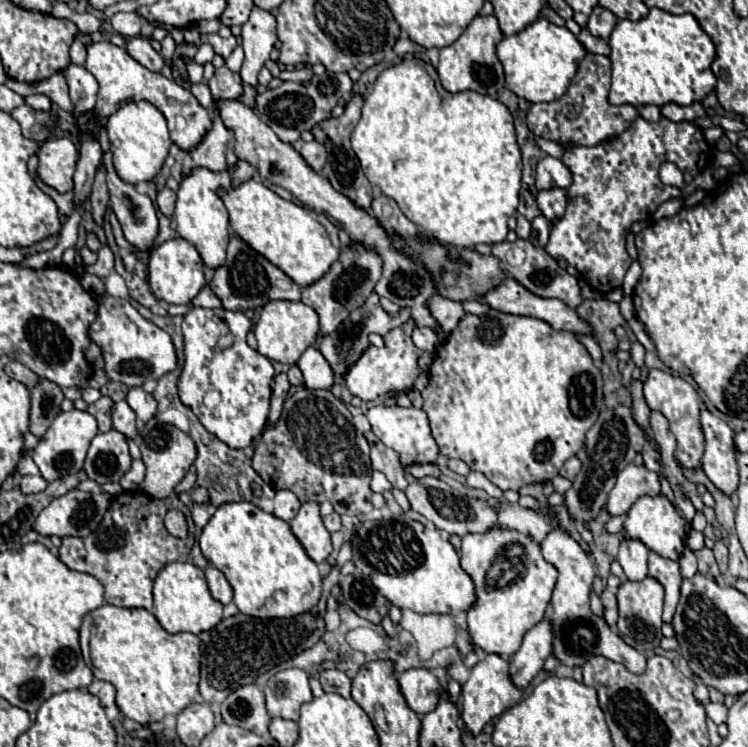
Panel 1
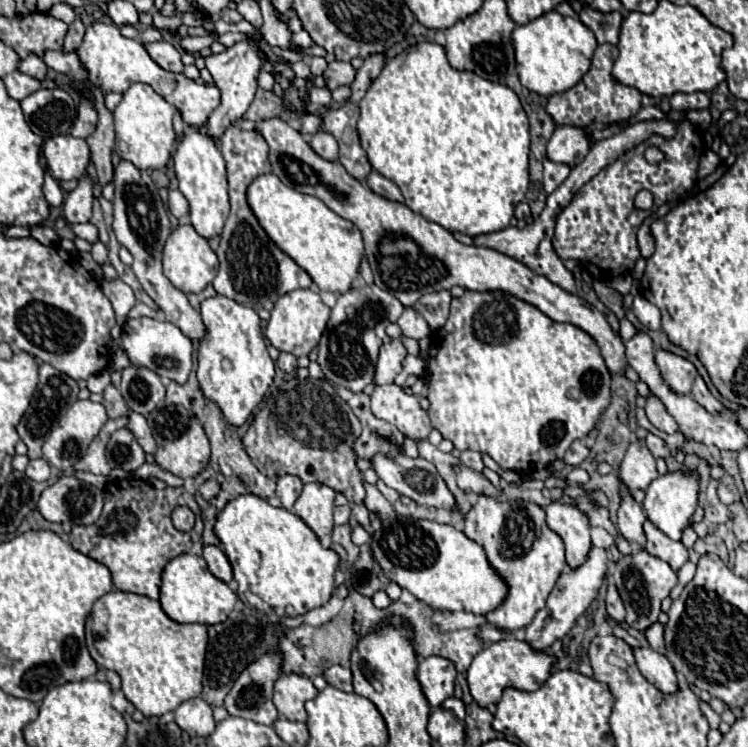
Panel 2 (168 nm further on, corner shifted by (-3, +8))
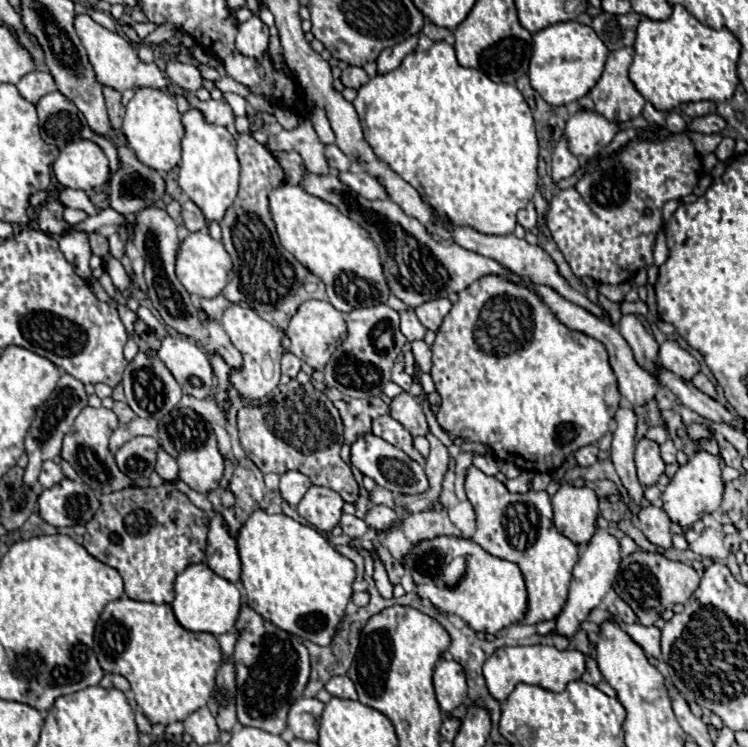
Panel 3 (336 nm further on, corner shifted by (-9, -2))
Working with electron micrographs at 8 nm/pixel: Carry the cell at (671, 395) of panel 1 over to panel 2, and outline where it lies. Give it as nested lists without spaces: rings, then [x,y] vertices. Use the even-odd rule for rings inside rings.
[[[662,347],[656,349],[656,365],[664,377],[664,381],[678,393],[678,395],[686,395],[690,393],[692,389],[692,383],[694,383],[694,377],[698,375],[696,367],[684,359],[684,357],[678,357]]]

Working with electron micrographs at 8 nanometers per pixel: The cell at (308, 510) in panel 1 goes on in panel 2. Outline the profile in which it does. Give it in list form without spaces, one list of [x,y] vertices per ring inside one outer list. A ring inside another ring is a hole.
[[[306,483],[300,497],[294,503],[294,511],[298,517],[304,519],[304,523],[318,535],[332,533],[334,521],[334,495],[336,491],[322,483]]]

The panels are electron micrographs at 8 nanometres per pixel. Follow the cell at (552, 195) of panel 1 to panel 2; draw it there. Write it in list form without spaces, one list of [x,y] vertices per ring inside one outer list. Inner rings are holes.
[[[546,157],[544,159],[544,189],[546,189],[546,193],[552,193],[568,177],[568,173],[570,173],[568,165],[558,165]]]

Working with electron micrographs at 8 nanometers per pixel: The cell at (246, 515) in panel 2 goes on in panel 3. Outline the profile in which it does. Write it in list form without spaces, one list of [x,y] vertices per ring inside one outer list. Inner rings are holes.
[[[256,509],[240,527],[238,553],[242,559],[240,581],[244,587],[248,607],[284,631],[296,633],[302,639],[308,639],[318,645],[330,645],[334,631],[338,629],[344,617],[346,603],[352,595],[352,583],[356,577],[354,563],[340,555],[336,549],[332,549],[314,527],[302,525],[284,513],[270,515],[262,509]]]

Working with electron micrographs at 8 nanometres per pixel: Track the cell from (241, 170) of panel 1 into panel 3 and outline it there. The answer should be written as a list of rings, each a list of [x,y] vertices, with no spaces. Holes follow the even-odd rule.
[[[250,133],[238,135],[236,155],[240,161],[240,189],[236,201],[220,221],[222,243],[232,257],[234,277],[224,287],[222,295],[236,305],[254,309],[270,325],[284,331],[298,305],[310,297],[304,287],[310,271],[280,245],[268,211],[268,193],[278,183],[284,183],[284,173],[272,153],[264,145],[260,145]]]

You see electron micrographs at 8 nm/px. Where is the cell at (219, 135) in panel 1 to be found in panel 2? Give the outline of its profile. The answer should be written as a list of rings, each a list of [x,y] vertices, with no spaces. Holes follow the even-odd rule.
[[[242,41],[242,43],[234,43],[232,47],[226,47],[218,55],[208,55],[206,57],[206,67],[212,73],[212,77],[216,81],[216,87],[222,93],[222,103],[210,115],[204,129],[212,137],[222,137],[224,127],[230,125],[230,123],[236,123],[246,113],[246,109],[250,107],[250,103],[254,99],[254,93],[258,89],[258,73],[260,73],[260,67],[262,67],[262,59],[260,59],[260,55],[256,51],[256,43]]]

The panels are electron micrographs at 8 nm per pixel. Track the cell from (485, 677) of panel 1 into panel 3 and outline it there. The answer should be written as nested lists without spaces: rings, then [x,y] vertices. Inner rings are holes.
[[[532,645],[532,647],[500,647],[492,653],[492,657],[484,663],[484,679],[490,695],[496,701],[506,701],[506,697],[512,693],[512,689],[518,683],[528,683],[528,685],[540,685],[546,691],[560,693],[564,687],[580,679],[584,673],[584,655],[580,651],[558,651],[556,647],[550,645]]]

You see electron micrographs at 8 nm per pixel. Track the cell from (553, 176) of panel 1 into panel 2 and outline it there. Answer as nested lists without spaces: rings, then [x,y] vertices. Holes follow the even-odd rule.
[[[558,125],[548,141],[548,157],[556,163],[566,163],[570,167],[578,165],[590,151],[592,137],[574,125]]]

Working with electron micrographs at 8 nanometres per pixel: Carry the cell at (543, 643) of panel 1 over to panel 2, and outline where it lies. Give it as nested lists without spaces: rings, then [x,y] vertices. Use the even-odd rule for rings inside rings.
[[[590,547],[590,553],[586,557],[586,561],[578,567],[578,569],[566,569],[560,579],[556,581],[548,601],[546,601],[546,607],[536,615],[536,619],[528,625],[526,629],[526,641],[534,647],[534,649],[540,649],[540,651],[546,651],[550,649],[550,645],[556,641],[556,639],[562,639],[576,623],[576,619],[590,607],[590,603],[596,599],[600,587],[602,587],[602,581],[604,581],[604,575],[608,571],[608,563],[610,563],[610,557],[608,557],[608,551],[606,549],[600,549],[600,547]]]

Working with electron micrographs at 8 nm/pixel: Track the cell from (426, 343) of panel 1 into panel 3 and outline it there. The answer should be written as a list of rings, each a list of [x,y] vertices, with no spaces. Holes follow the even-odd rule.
[[[412,309],[400,313],[400,317],[402,317],[400,331],[406,335],[408,341],[420,341],[420,339],[424,339],[424,335],[426,335],[428,329],[420,323],[420,319],[416,317],[416,313]]]

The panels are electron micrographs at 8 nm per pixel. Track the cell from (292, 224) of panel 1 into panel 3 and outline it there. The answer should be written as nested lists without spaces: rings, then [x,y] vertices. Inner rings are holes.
[[[282,185],[270,193],[270,213],[276,225],[280,243],[304,267],[308,267],[326,285],[328,301],[338,311],[352,311],[356,307],[370,307],[372,303],[386,303],[390,291],[384,283],[380,257],[370,235],[352,219],[340,215],[336,207],[308,195],[300,185]]]

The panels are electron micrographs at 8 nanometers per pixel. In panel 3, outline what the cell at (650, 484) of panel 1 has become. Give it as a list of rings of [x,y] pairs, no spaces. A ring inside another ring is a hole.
[[[640,439],[636,443],[636,469],[638,469],[638,481],[646,487],[656,485],[660,475],[664,473],[664,461],[660,457],[660,447],[654,441]]]

